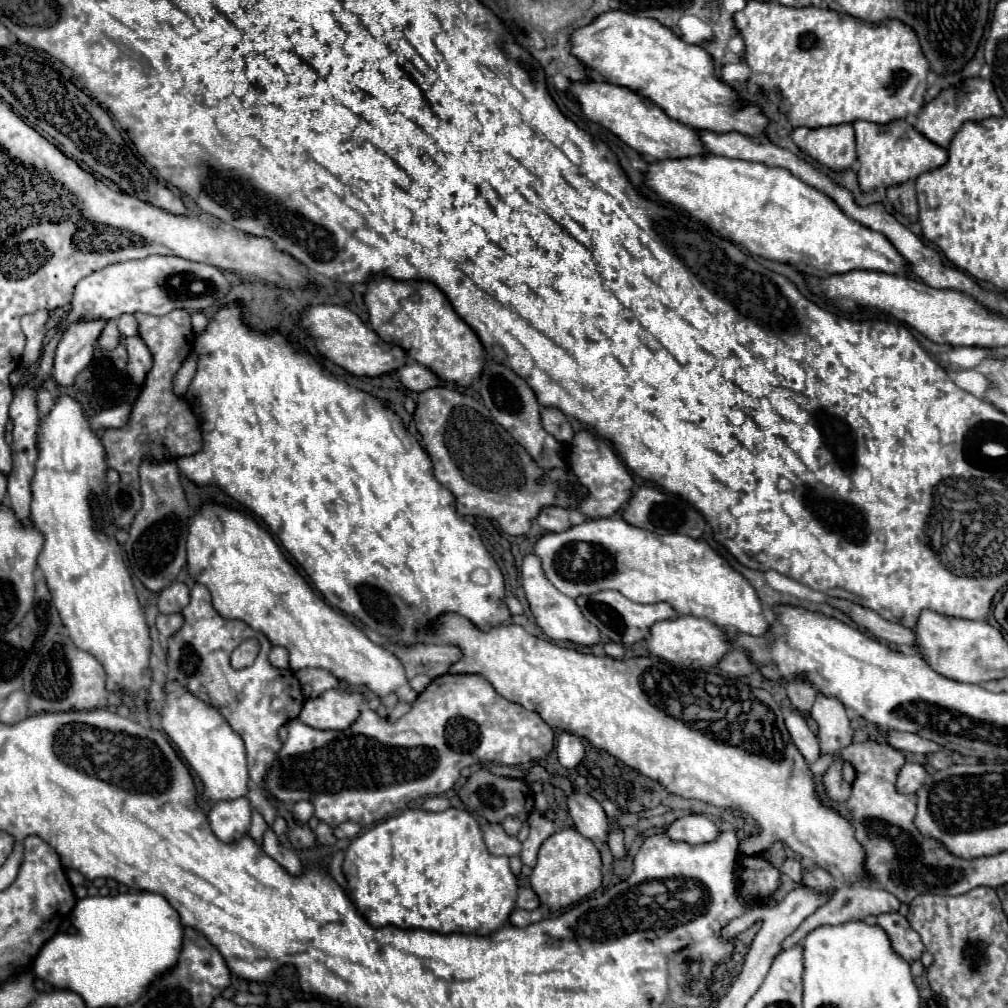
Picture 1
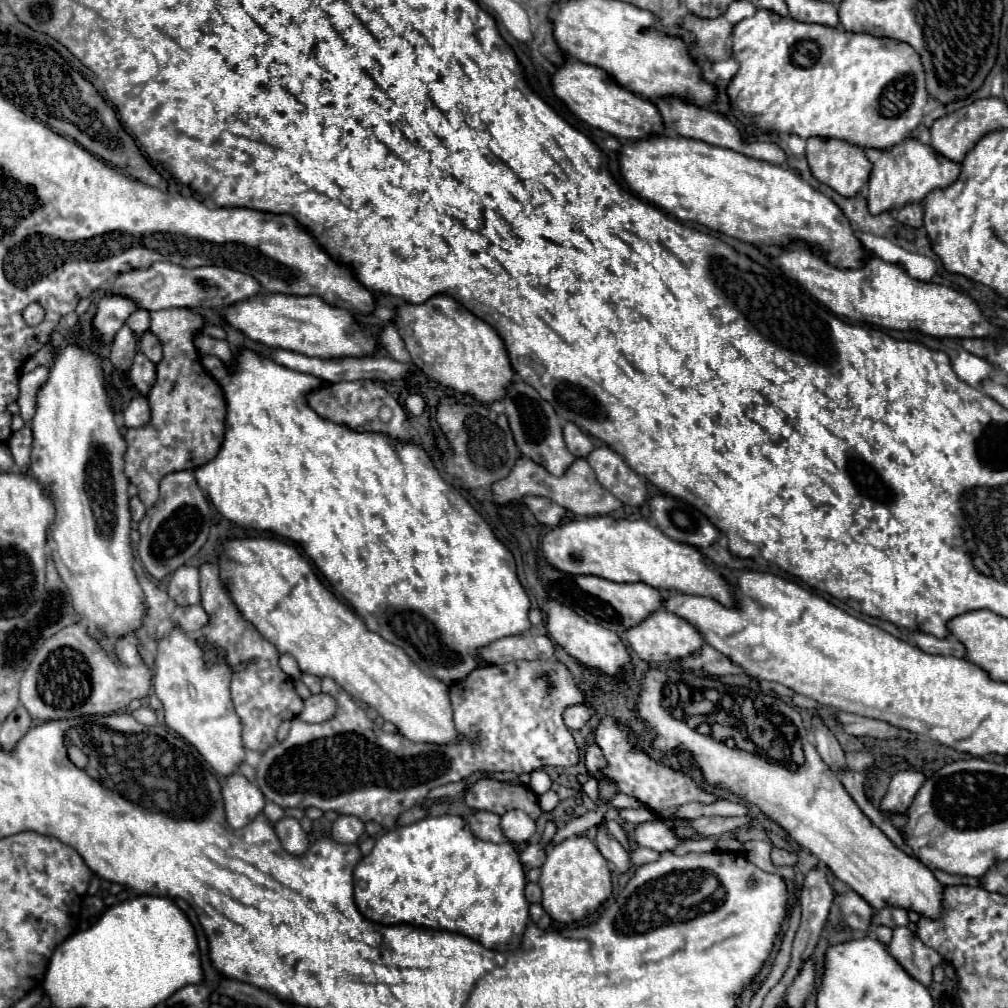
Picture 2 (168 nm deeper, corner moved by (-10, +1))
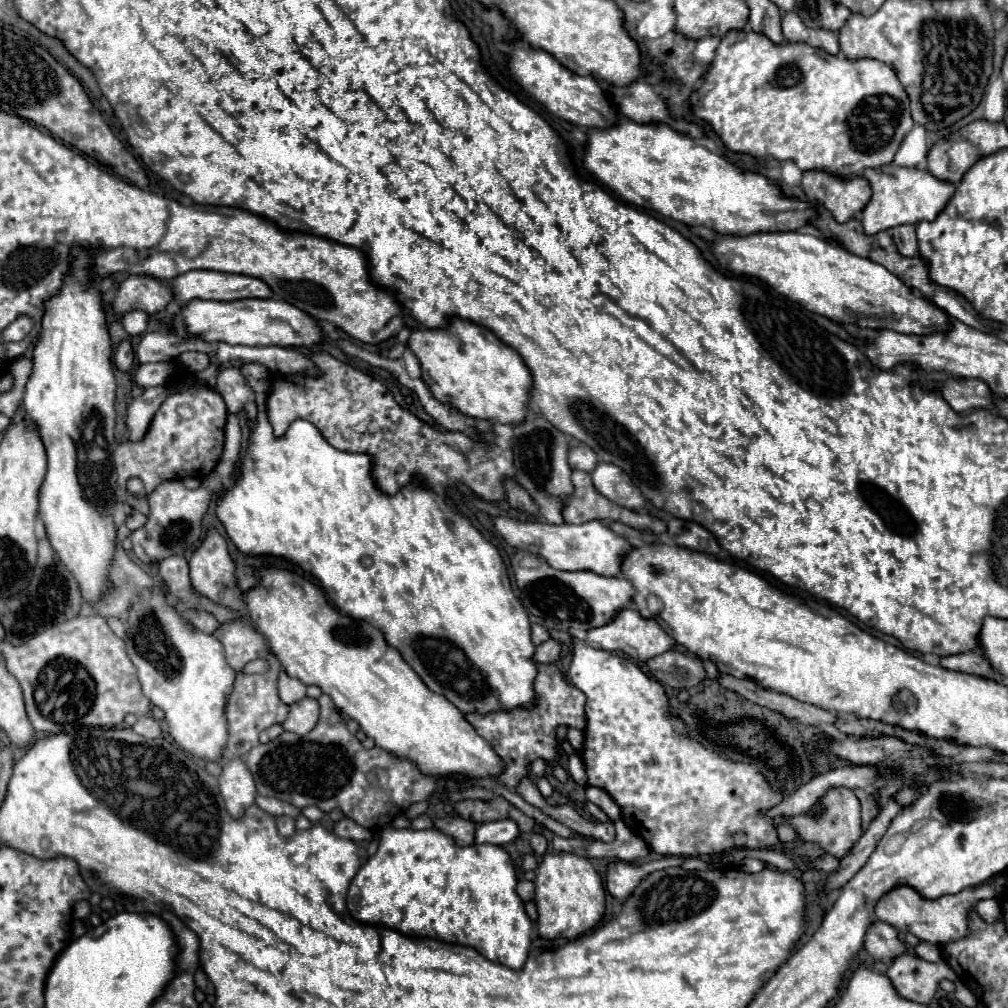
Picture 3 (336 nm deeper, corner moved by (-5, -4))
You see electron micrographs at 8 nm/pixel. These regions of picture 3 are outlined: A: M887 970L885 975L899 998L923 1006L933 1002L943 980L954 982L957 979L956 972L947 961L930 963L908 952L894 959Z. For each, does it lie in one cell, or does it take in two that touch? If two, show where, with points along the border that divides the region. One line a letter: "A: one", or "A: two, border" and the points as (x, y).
A: one

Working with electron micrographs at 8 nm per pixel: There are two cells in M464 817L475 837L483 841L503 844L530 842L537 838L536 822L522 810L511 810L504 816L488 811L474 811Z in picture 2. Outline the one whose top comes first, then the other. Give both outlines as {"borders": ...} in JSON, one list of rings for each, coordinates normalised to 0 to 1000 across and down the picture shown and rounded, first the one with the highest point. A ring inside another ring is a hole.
{"borders":[[[[507,804],[497,811],[499,827],[507,832],[507,836],[526,835],[533,831],[532,815],[518,804]]],[[[470,805],[466,809],[460,809],[460,811],[471,830],[478,831],[479,834],[490,835],[490,837],[507,836],[507,832],[499,827],[498,810],[495,808],[484,807],[484,805]]]]}

